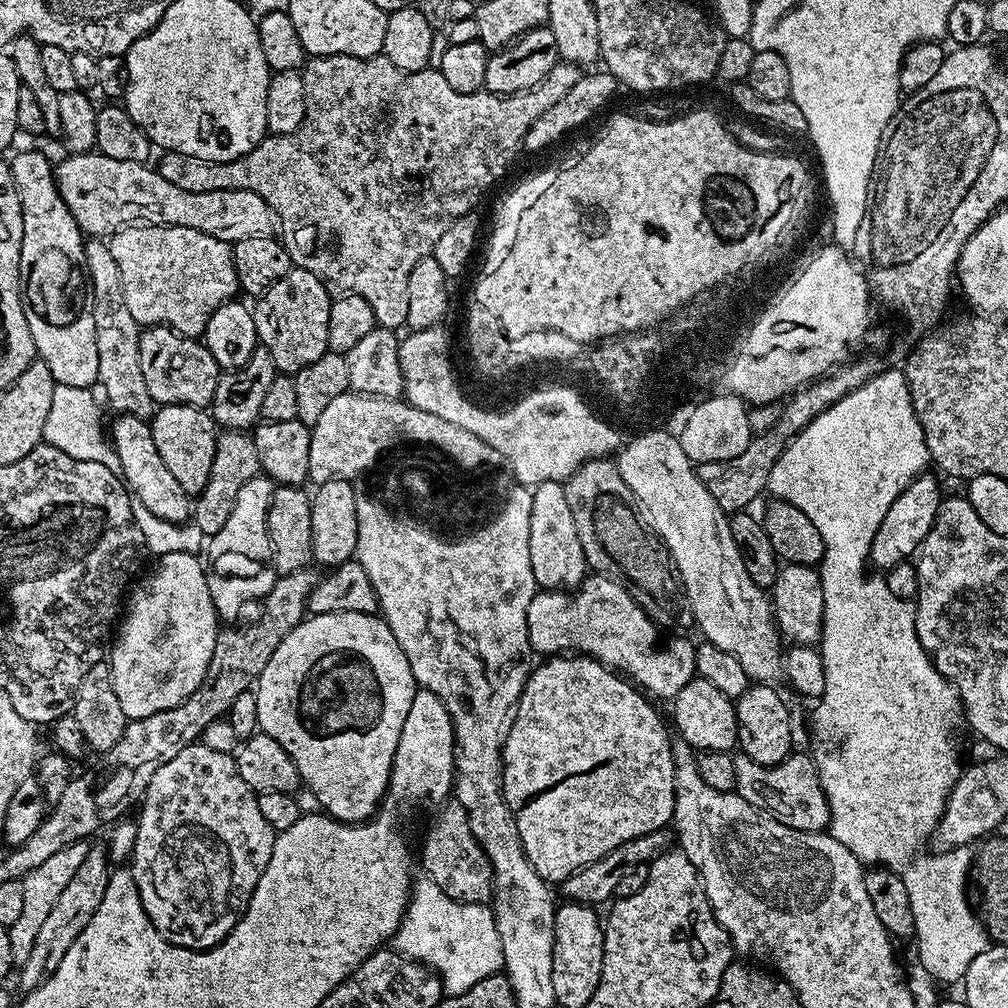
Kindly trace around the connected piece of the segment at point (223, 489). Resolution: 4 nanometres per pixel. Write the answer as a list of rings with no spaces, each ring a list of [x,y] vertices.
[[[224,430],[216,437],[214,462],[210,466],[210,478],[206,486],[195,497],[192,505],[191,523],[196,525],[204,538],[210,538],[222,530],[222,525],[230,519],[234,510],[234,502],[238,494],[250,478],[254,478],[261,471],[256,441],[247,431]]]

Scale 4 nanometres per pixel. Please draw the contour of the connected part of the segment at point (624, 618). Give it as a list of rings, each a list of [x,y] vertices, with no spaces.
[[[589,575],[579,588],[572,591],[537,591],[526,614],[526,626],[532,639],[533,653],[590,656],[613,670],[622,670],[623,675],[639,685],[645,693],[653,697],[661,696],[665,702],[676,697],[678,690],[682,690],[682,686],[686,686],[686,682],[690,682],[696,676],[696,644],[683,640],[680,636],[668,636],[663,640],[656,621],[643,612],[638,602],[634,602],[632,592],[621,581],[612,580],[609,576]]]

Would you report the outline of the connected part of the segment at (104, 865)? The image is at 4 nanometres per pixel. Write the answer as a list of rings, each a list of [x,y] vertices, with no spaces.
[[[103,843],[92,844],[86,854],[86,862],[74,870],[74,878],[70,878],[70,883],[66,885],[66,890],[62,890],[62,895],[58,902],[50,909],[50,915],[46,917],[46,923],[38,930],[38,939],[34,942],[34,947],[30,950],[30,958],[19,965],[20,984],[24,990],[37,988],[54,970],[58,970],[58,962],[66,958],[66,950],[74,946],[74,938],[86,930],[86,922],[94,918],[94,910],[102,906],[102,897],[106,895],[108,885],[108,873],[110,871],[110,857],[108,849]]]

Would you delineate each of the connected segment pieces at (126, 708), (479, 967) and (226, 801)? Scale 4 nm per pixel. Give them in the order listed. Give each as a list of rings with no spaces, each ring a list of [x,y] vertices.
[[[174,552],[155,562],[127,593],[126,607],[110,648],[114,692],[128,720],[150,718],[150,714],[170,710],[194,694],[208,672],[218,631],[216,608],[206,586],[201,557]]]
[[[433,880],[415,881],[404,921],[394,937],[395,951],[418,960],[440,978],[443,991],[449,996],[468,992],[470,986],[485,976],[497,975],[503,969],[502,942],[488,904],[463,904],[438,890]]]
[[[203,742],[186,746],[186,750],[182,750],[182,754],[177,754],[175,758],[170,758],[170,762],[166,762],[166,766],[158,766],[158,774],[154,774],[154,778],[150,778],[150,786],[138,808],[140,820],[135,821],[136,841],[130,857],[130,867],[132,879],[138,886],[138,894],[142,898],[142,906],[146,910],[150,922],[154,922],[158,934],[162,934],[164,940],[177,944],[179,948],[203,950],[221,944],[230,934],[230,930],[234,930],[234,926],[244,914],[244,909],[248,907],[248,899],[254,894],[254,890],[270,862],[270,854],[274,850],[274,842],[278,835],[270,826],[270,822],[266,822],[266,818],[262,818],[262,810],[258,810],[256,797],[257,793],[253,792],[250,786],[246,786],[246,782],[242,782],[242,774],[238,774],[235,755],[214,750]]]

